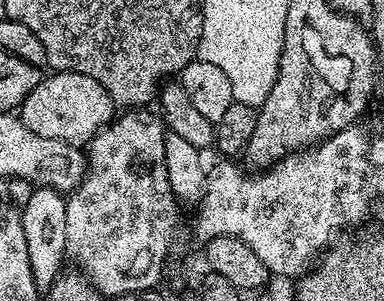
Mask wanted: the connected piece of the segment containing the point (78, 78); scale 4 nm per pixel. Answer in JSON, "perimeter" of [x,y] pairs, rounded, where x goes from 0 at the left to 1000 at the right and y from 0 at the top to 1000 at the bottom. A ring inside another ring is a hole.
{"perimeter":[[[138,239],[117,252],[89,302],[52,349],[47,385],[52,405],[78,435],[109,449],[120,462],[151,462],[177,482],[227,488],[305,385],[307,352],[292,322],[255,276],[255,262],[234,262],[234,249],[201,243]]]}

